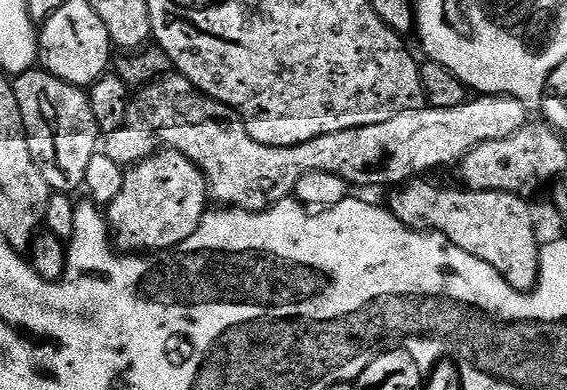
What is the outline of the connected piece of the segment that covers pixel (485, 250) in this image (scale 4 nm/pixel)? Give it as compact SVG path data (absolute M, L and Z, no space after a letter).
M418 176L404 183L400 192L390 193L393 195L387 201L388 209L400 222L413 230L447 234L456 246L491 264L517 290L531 290L536 286L541 271L542 243L537 242L533 210L522 195L502 190L456 190L453 186L425 181L429 180Z

